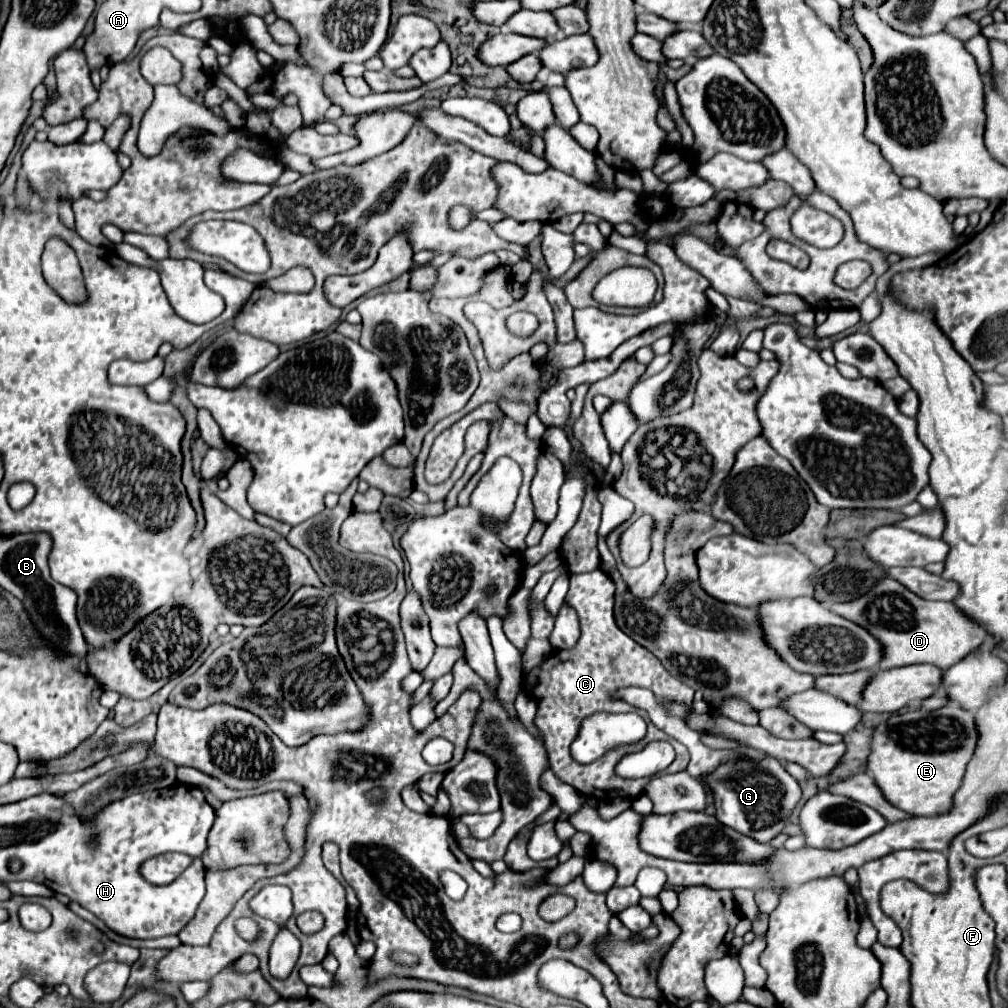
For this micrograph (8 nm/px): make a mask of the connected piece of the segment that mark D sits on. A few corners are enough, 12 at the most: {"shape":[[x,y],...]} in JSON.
{"shape":[[891,577],[831,611],[883,643],[879,669],[945,671],[987,637]]}

